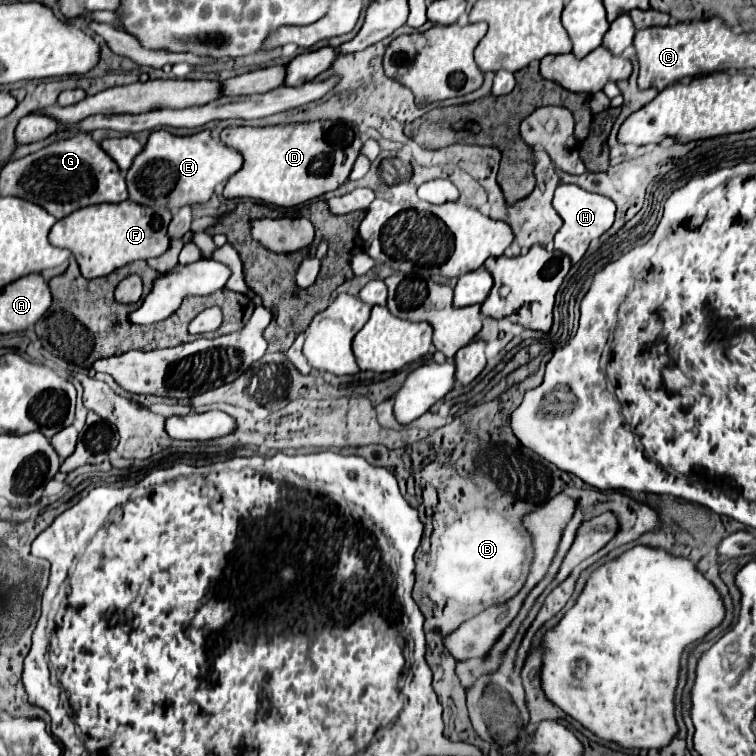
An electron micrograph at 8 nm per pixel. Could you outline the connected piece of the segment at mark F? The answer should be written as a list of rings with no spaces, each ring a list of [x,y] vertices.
[[[132,200],[120,204],[98,204],[72,212],[56,222],[50,230],[50,242],[58,248],[68,248],[80,264],[84,278],[102,278],[136,260],[158,258],[168,250],[168,224],[172,212],[166,208],[146,208]]]

